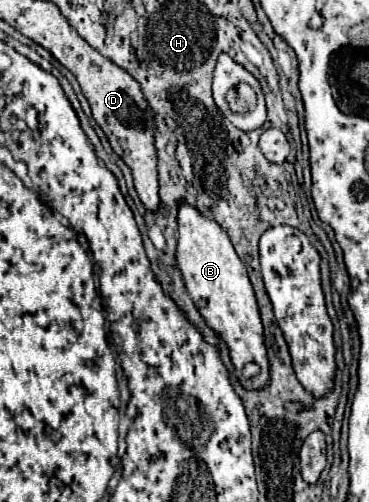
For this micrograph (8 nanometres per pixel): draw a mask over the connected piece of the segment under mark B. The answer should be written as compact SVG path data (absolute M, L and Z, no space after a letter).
M179 202L177 206L177 268L189 290L201 316L229 346L233 364L259 364L259 374L253 378L241 378L241 384L251 390L259 390L269 382L269 362L263 344L263 326L255 300L253 286L247 270L239 260L227 232L213 220L203 216L195 206Z

